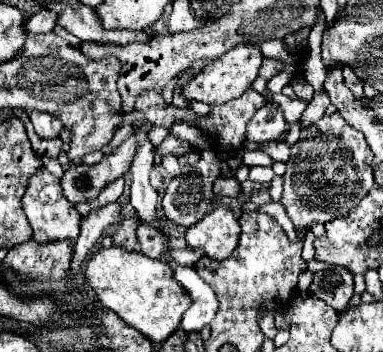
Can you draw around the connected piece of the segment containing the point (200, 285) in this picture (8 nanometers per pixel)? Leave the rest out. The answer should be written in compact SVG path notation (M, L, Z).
M168 249L162 253L162 259L168 261L168 265L174 269L174 277L180 285L184 285L184 289L188 289L190 297L192 297L192 305L190 309L184 313L182 317L182 329L184 331L202 331L202 327L210 325L212 319L216 317L218 311L218 297L216 293L210 289L208 283L204 283L200 279L200 275L196 273L194 267L182 267L176 265L170 257L168 257Z

